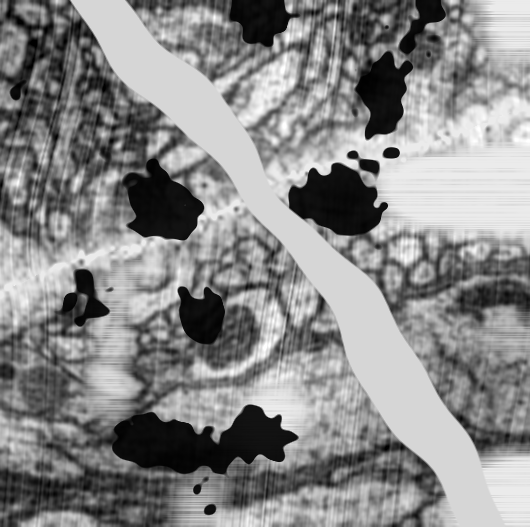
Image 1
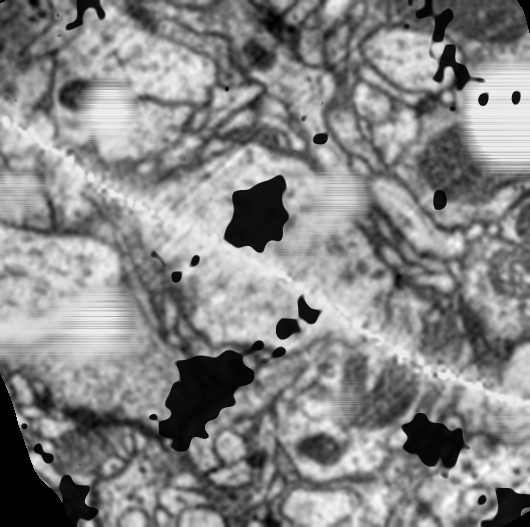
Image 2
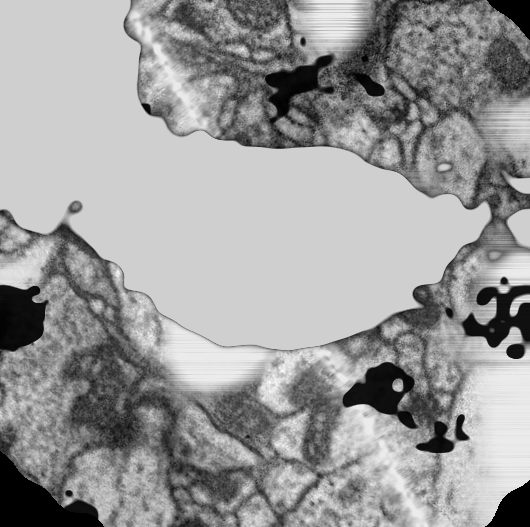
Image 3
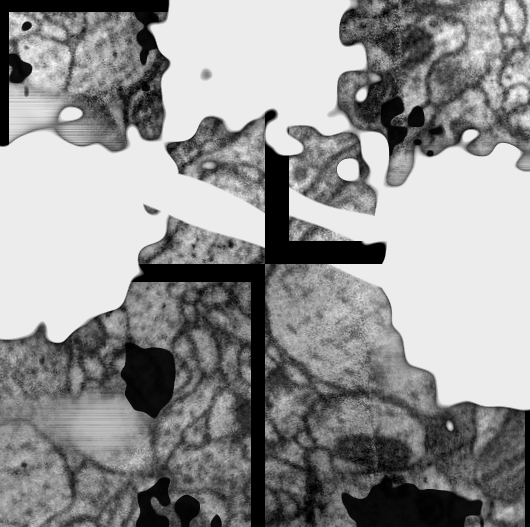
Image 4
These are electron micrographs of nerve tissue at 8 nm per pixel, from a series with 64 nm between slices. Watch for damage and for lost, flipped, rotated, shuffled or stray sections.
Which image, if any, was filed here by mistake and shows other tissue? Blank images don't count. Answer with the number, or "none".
1

